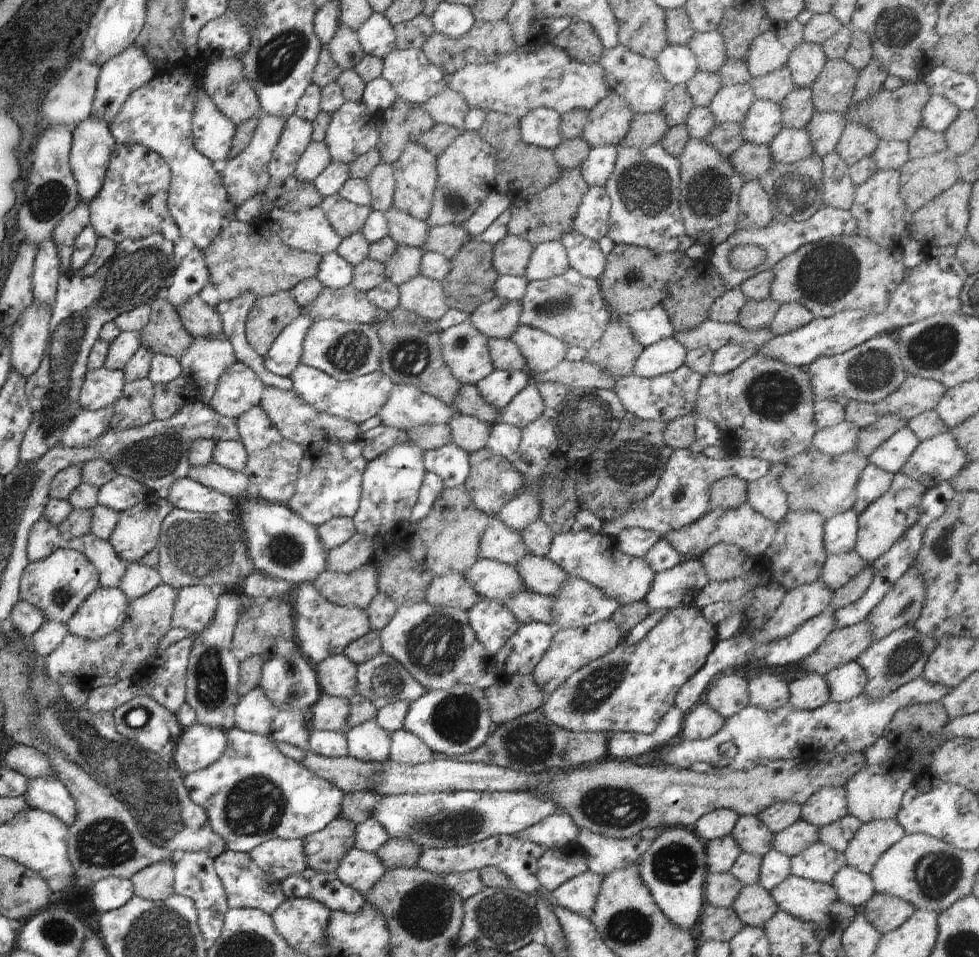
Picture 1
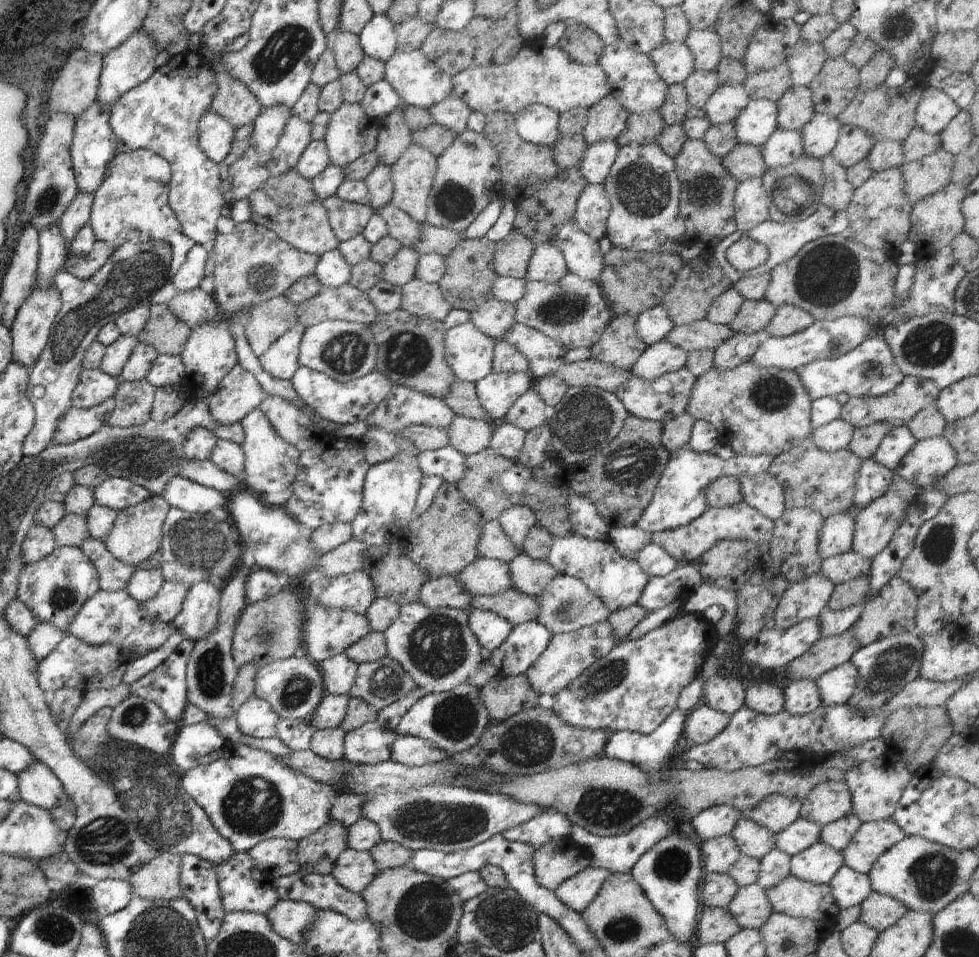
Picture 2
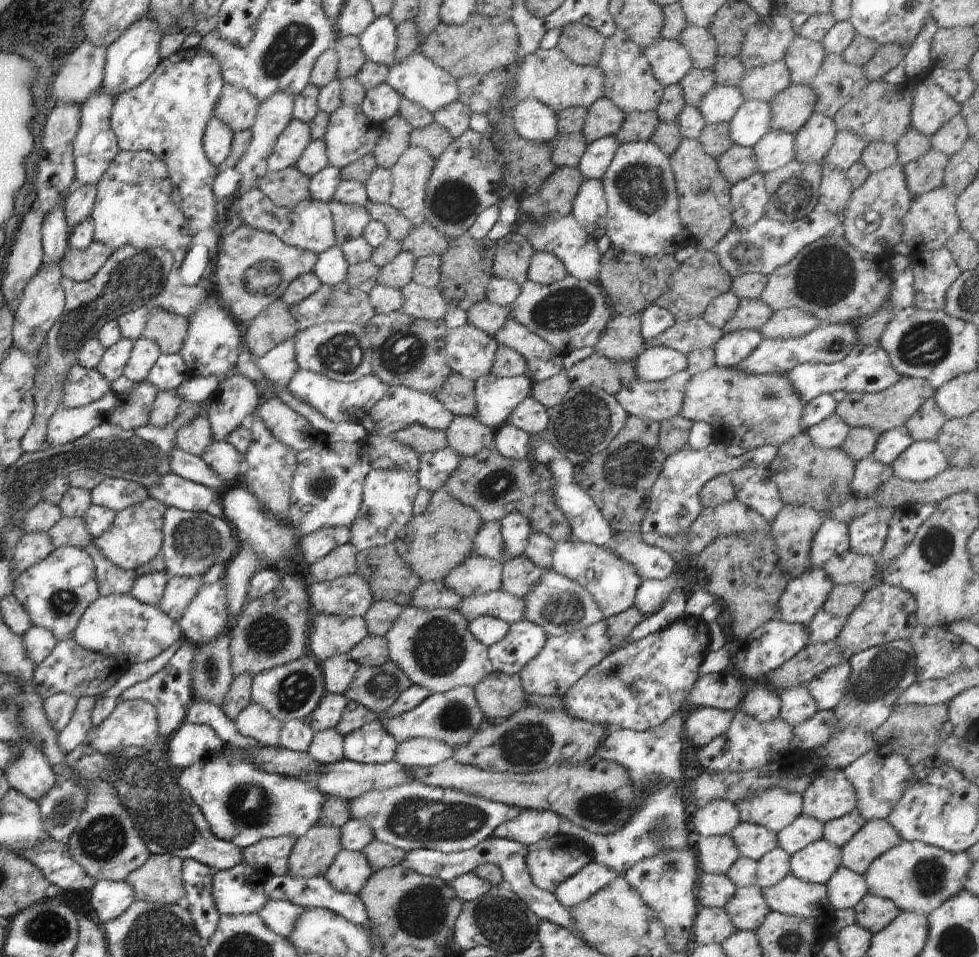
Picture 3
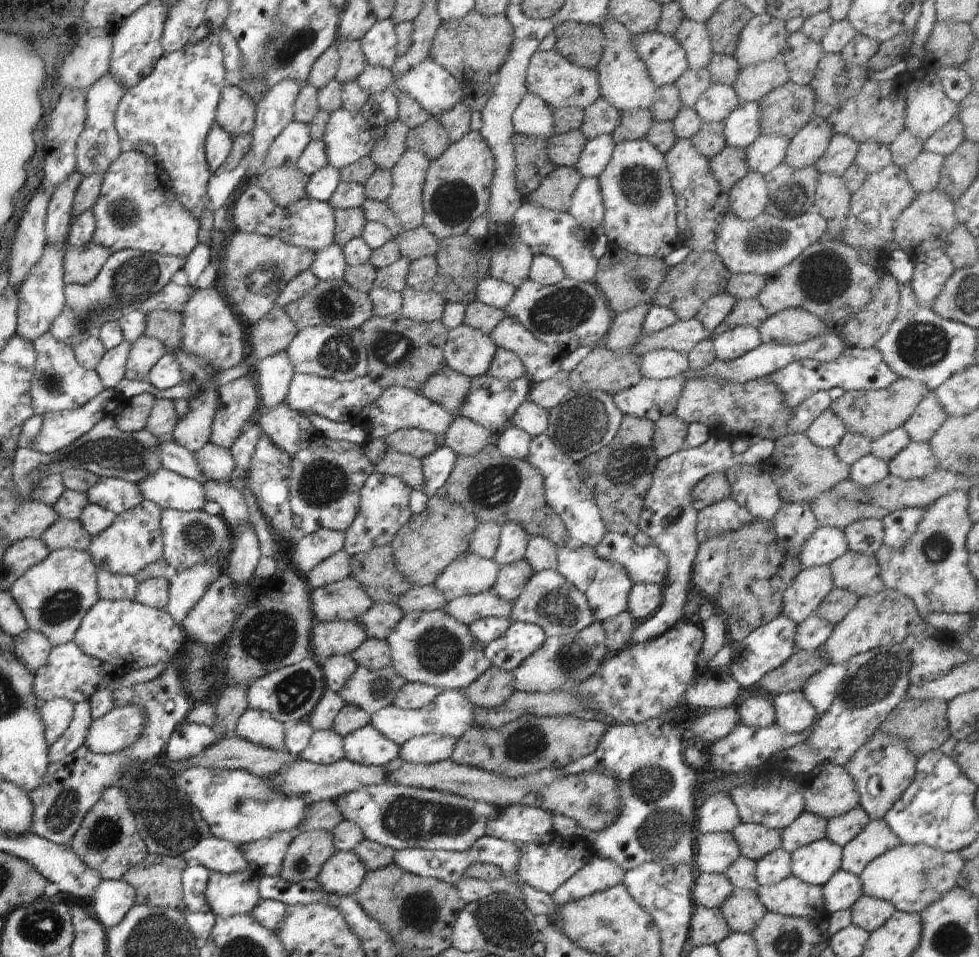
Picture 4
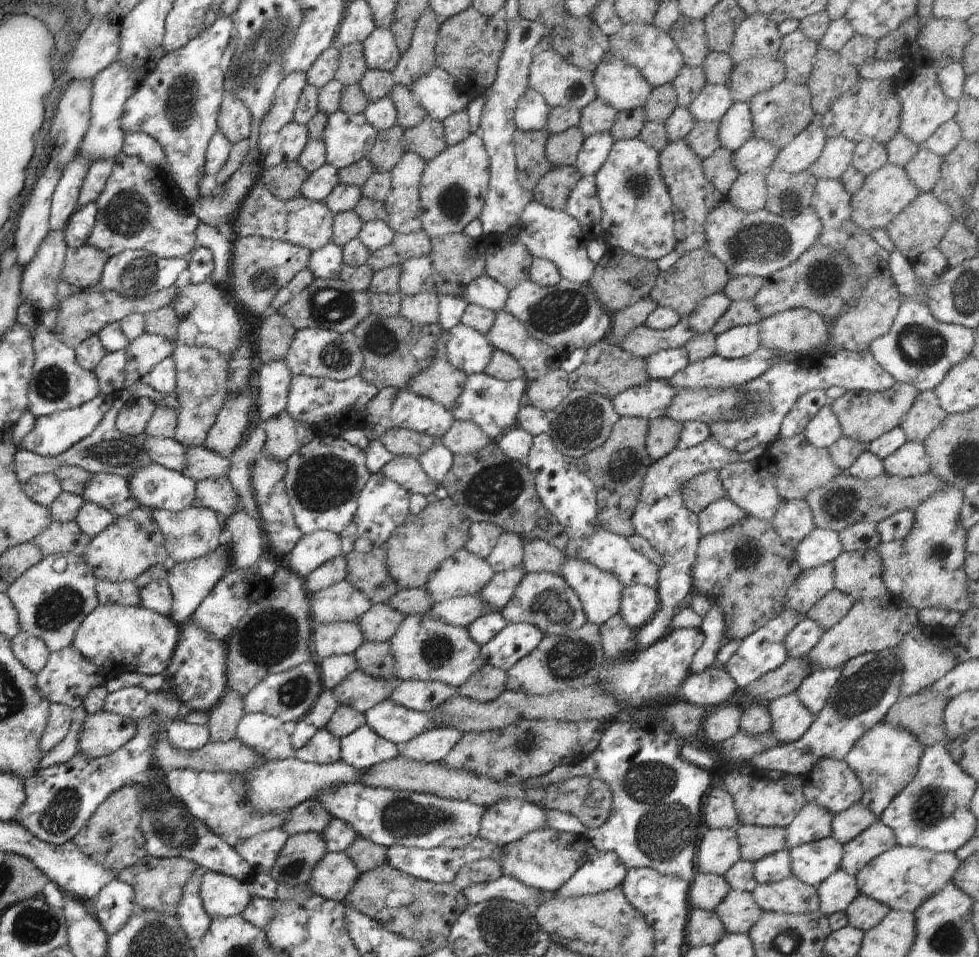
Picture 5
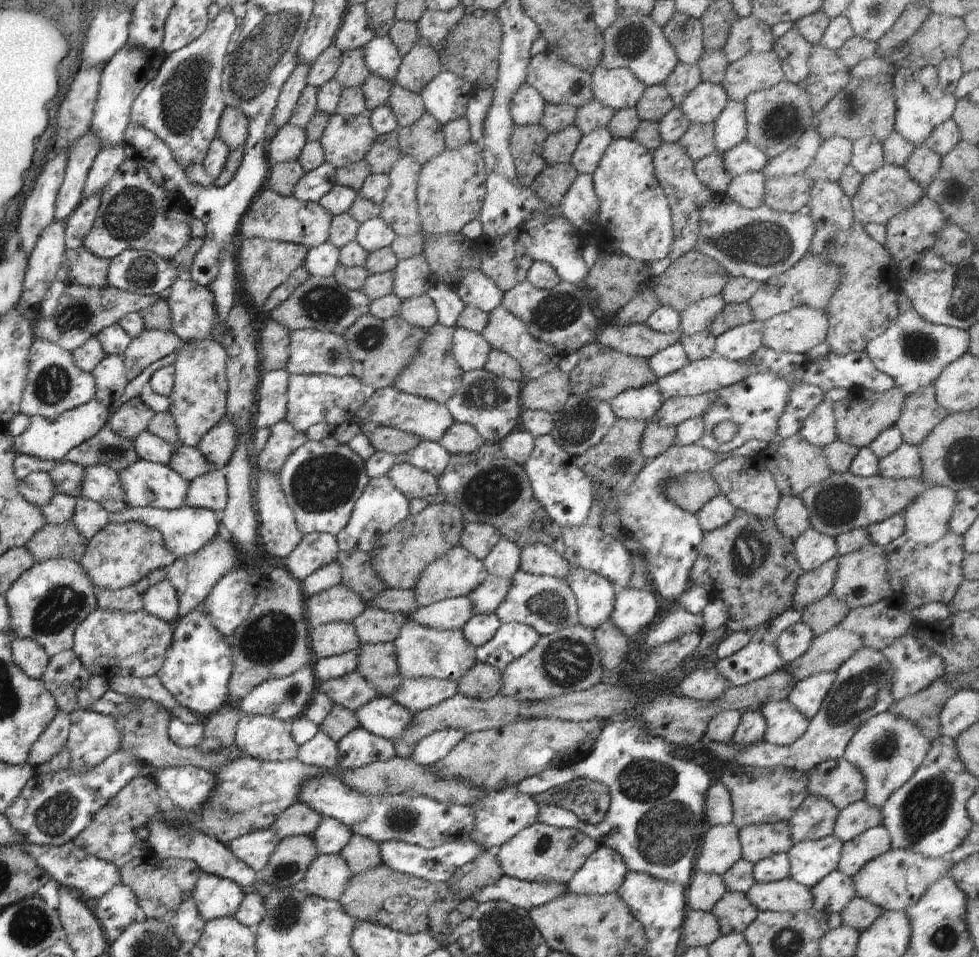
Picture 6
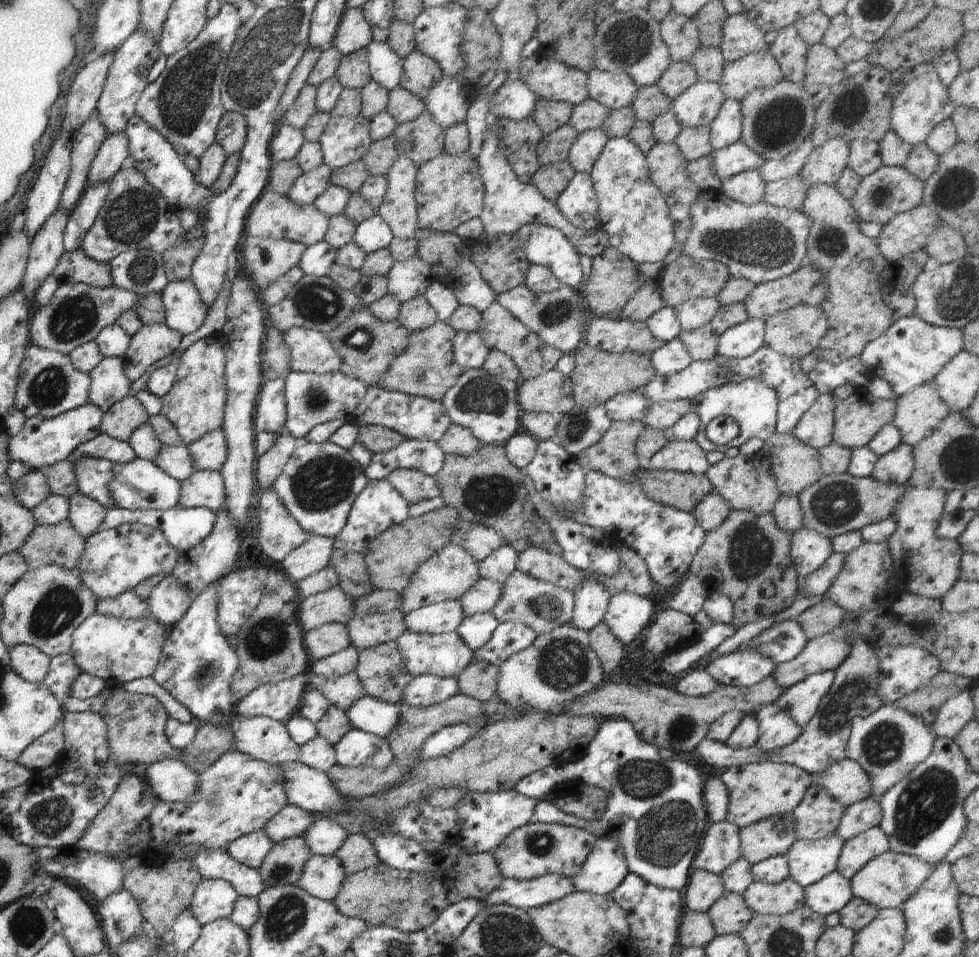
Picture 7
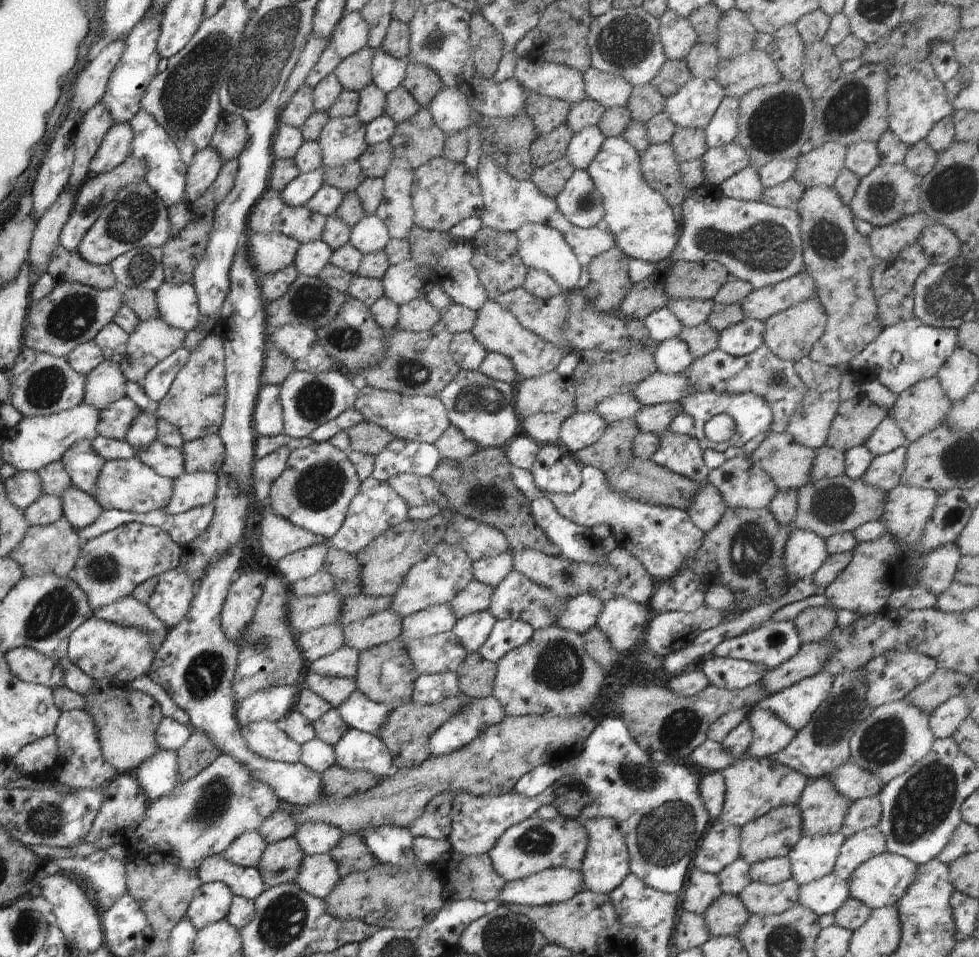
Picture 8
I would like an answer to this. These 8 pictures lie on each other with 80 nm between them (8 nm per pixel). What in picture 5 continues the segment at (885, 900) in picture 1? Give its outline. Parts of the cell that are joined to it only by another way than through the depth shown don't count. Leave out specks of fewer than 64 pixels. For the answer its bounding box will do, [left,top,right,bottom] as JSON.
[845,894,891,930]

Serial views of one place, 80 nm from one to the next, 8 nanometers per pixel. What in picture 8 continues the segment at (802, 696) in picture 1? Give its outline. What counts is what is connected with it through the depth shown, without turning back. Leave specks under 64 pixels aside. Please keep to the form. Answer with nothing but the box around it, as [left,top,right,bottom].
[746,708,797,759]

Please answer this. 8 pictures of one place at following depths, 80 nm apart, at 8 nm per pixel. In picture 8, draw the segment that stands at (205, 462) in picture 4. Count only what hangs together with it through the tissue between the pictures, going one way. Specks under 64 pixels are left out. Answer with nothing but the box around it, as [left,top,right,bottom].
[135,439,186,479]

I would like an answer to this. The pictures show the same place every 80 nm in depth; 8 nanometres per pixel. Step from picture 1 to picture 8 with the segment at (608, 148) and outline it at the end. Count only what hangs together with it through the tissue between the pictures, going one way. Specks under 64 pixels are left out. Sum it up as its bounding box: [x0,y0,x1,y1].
[565,125,605,170]

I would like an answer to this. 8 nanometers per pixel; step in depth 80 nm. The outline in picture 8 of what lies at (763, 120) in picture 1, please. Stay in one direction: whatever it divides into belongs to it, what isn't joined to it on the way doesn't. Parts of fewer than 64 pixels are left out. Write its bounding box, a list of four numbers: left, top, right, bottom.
[704,97,740,149]

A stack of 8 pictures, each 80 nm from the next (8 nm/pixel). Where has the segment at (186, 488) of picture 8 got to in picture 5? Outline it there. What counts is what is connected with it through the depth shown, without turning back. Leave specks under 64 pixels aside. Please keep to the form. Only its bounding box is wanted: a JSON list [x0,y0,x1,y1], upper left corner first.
[194,476,240,519]

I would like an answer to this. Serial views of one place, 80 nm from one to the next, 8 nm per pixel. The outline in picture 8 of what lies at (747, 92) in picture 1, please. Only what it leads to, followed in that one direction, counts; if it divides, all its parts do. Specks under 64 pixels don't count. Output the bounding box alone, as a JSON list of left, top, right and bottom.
[664,77,724,131]

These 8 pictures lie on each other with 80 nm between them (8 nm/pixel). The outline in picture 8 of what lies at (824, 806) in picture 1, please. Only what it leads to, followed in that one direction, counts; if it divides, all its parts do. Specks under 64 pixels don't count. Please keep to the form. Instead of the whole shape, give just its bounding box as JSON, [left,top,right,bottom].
[828,762,884,802]

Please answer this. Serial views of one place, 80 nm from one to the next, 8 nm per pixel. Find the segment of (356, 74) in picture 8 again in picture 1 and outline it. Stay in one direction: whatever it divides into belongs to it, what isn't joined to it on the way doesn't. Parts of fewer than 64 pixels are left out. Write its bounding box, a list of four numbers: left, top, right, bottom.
[326,24,365,70]

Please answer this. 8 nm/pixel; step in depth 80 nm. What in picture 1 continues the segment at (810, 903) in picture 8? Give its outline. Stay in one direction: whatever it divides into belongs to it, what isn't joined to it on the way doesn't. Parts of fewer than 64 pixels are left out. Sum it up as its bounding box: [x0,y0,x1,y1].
[829,865,876,906]

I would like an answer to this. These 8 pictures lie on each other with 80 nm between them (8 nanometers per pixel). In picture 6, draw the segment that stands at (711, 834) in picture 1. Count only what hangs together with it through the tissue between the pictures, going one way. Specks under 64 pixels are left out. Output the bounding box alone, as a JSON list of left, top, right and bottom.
[704,781,733,825]

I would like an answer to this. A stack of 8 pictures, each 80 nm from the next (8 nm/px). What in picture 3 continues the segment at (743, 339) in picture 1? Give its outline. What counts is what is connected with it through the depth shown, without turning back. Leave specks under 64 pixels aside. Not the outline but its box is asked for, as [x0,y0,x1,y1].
[645,316,722,355]

